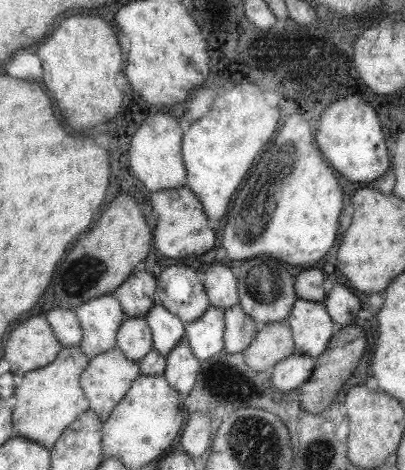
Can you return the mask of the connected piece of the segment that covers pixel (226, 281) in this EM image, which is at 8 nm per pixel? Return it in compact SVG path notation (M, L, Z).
M215 264L203 273L203 286L208 295L208 302L215 308L227 309L235 306L237 292L235 292L235 278L228 266Z

